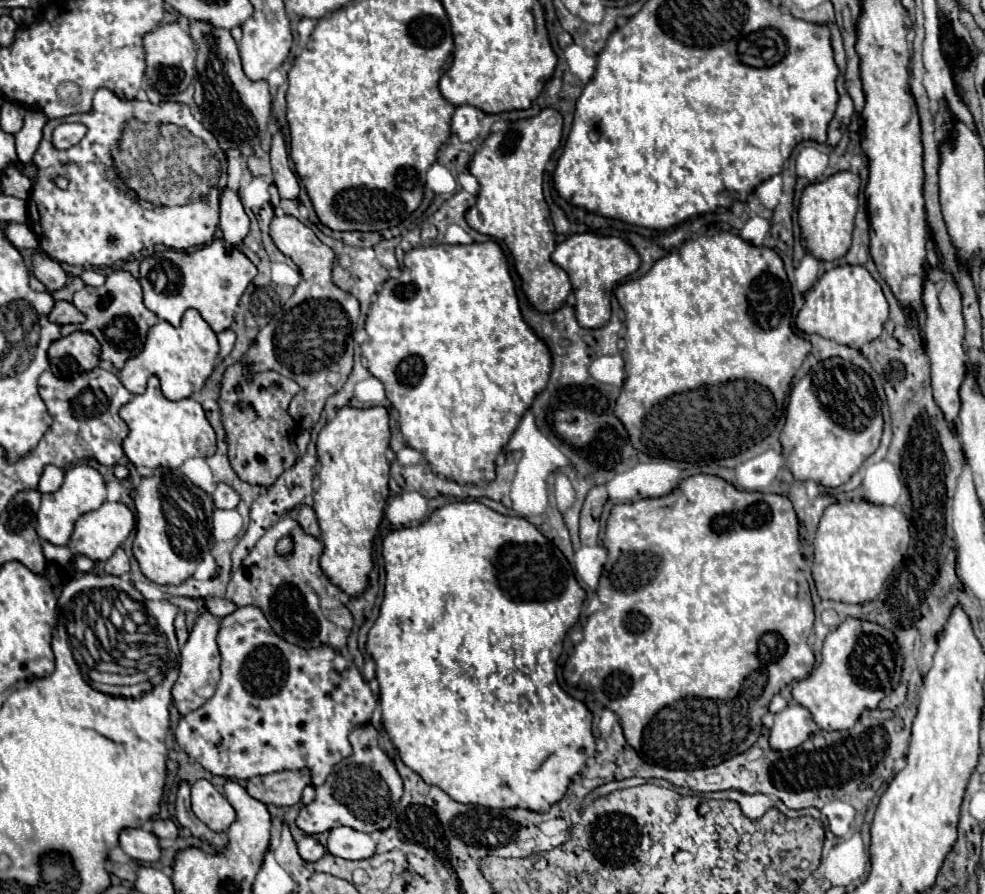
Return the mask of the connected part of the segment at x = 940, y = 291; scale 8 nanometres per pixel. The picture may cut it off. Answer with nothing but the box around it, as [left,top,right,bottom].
[924,264,966,426]

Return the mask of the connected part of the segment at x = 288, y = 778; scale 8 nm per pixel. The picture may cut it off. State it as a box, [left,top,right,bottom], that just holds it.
[246,770,310,806]

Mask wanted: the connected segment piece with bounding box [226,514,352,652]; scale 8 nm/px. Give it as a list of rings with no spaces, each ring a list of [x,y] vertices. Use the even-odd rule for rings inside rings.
[[[288,514],[258,540],[242,566],[232,574],[226,598],[236,606],[260,608],[272,630],[290,644],[300,648],[330,646],[336,652],[342,652],[352,630],[352,614],[340,602],[340,588],[322,574],[318,564],[322,550],[322,542],[306,534],[294,516]],[[284,536],[294,538],[294,552],[290,556],[278,556],[274,550],[276,542]]]

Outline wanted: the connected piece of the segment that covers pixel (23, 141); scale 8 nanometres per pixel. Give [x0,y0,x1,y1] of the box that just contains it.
[16,110,48,164]

